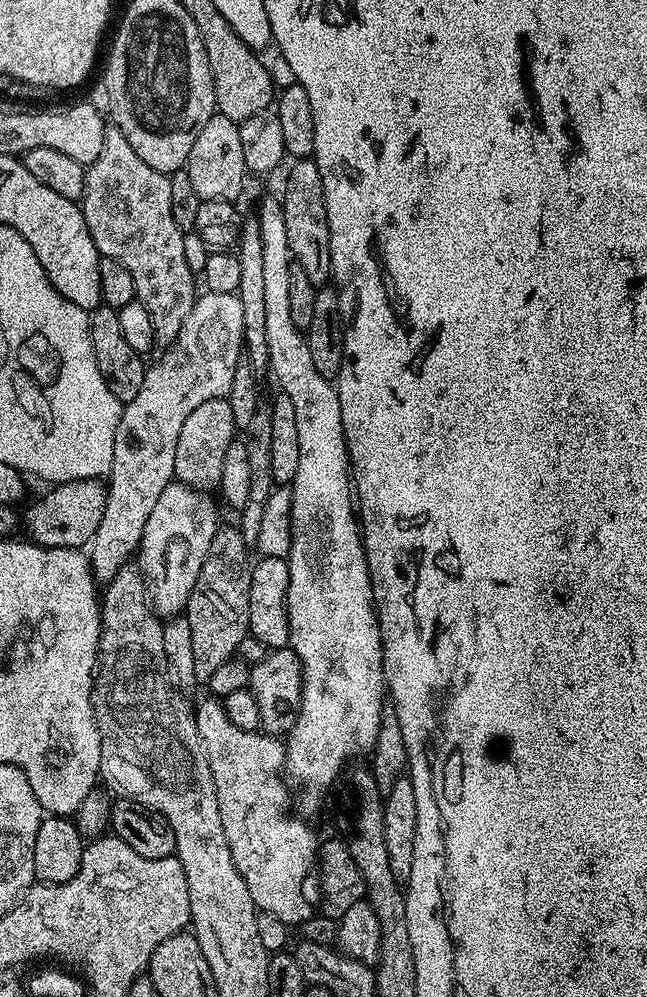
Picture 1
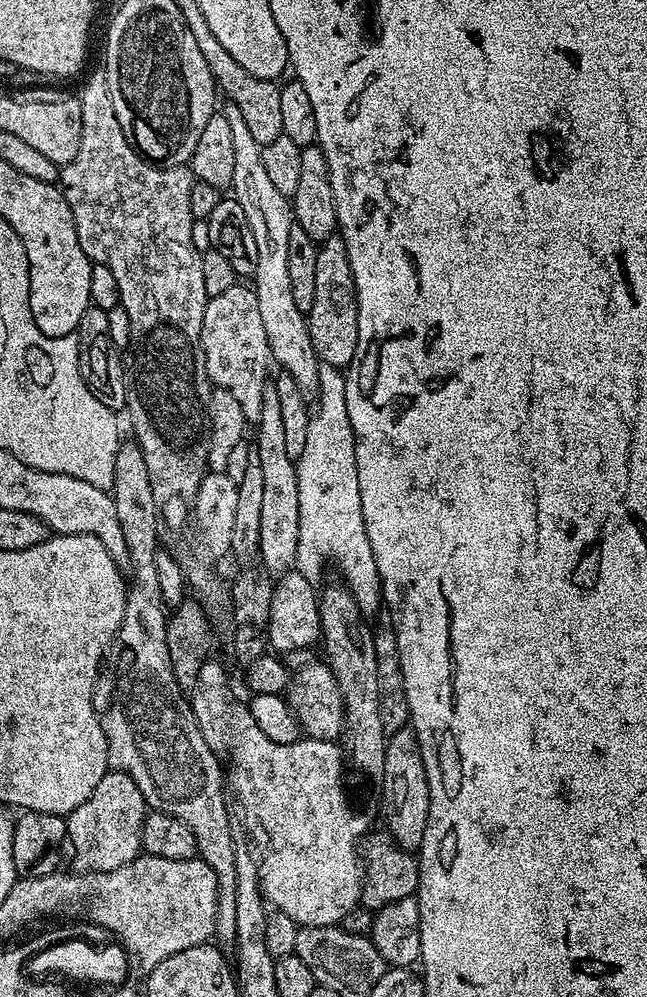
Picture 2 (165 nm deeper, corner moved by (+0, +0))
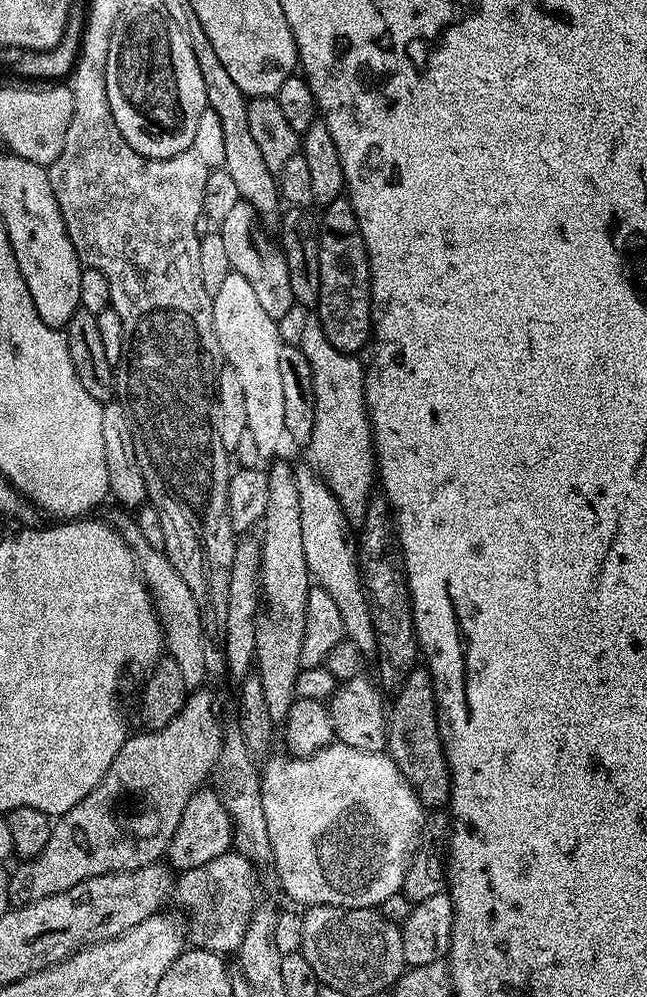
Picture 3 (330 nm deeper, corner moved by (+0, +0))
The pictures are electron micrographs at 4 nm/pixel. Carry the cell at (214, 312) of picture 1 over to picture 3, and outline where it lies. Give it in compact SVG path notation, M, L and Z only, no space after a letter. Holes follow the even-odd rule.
M237 272L226 274L226 282L222 282L218 294L212 298L212 313L214 334L218 338L223 363L238 374L242 385L248 433L254 437L261 461L271 461L277 455L275 452L286 444L286 418L278 363L278 350L282 343L281 325L266 314L250 282L246 282L246 278Z

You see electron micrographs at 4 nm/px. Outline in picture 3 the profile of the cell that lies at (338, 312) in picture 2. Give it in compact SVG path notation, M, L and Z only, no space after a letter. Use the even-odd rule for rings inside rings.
M347 198L323 205L324 217L318 220L318 262L320 289L314 309L330 346L349 354L360 354L372 335L372 271L368 265L368 251L354 214L354 206Z

